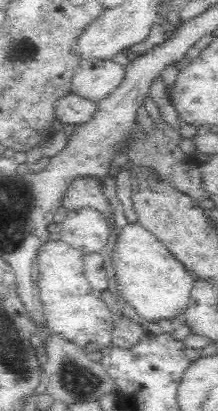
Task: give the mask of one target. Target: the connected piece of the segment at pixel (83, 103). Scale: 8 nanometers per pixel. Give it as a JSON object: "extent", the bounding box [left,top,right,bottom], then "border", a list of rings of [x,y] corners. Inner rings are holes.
{"extent":[55,93,99,125],"border":[[[70,93],[55,104],[55,116],[64,125],[76,125],[92,120],[98,109],[99,102]]]}

